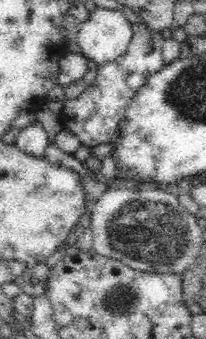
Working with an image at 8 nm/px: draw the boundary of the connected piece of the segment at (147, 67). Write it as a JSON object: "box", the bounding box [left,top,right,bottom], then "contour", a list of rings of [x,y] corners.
{"box":[59,22,167,148],"contour":[[[142,22],[131,24],[131,29],[133,39],[126,52],[116,60],[99,67],[94,82],[78,97],[64,100],[64,109],[59,114],[60,122],[64,129],[78,136],[84,146],[92,148],[114,140],[114,136],[118,134],[118,124],[126,115],[126,110],[133,102],[138,89],[165,65],[162,61],[162,52],[167,34],[156,32]]]}

